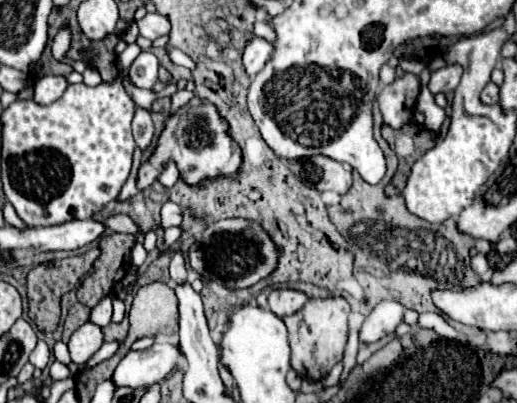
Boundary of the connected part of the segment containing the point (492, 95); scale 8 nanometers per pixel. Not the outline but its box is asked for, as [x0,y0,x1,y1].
[479,82,499,104]

